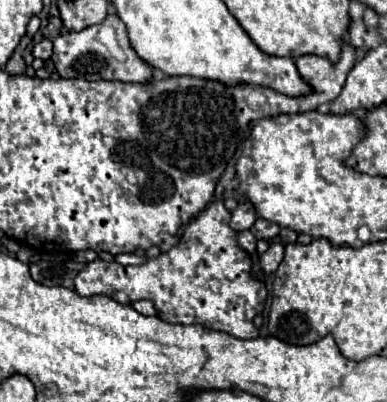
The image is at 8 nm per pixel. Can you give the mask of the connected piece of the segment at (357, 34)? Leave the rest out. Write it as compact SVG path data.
M354 20L350 24L350 30L348 30L348 42L360 50L364 48L364 34L366 34L366 28L364 28L364 22L362 20Z

